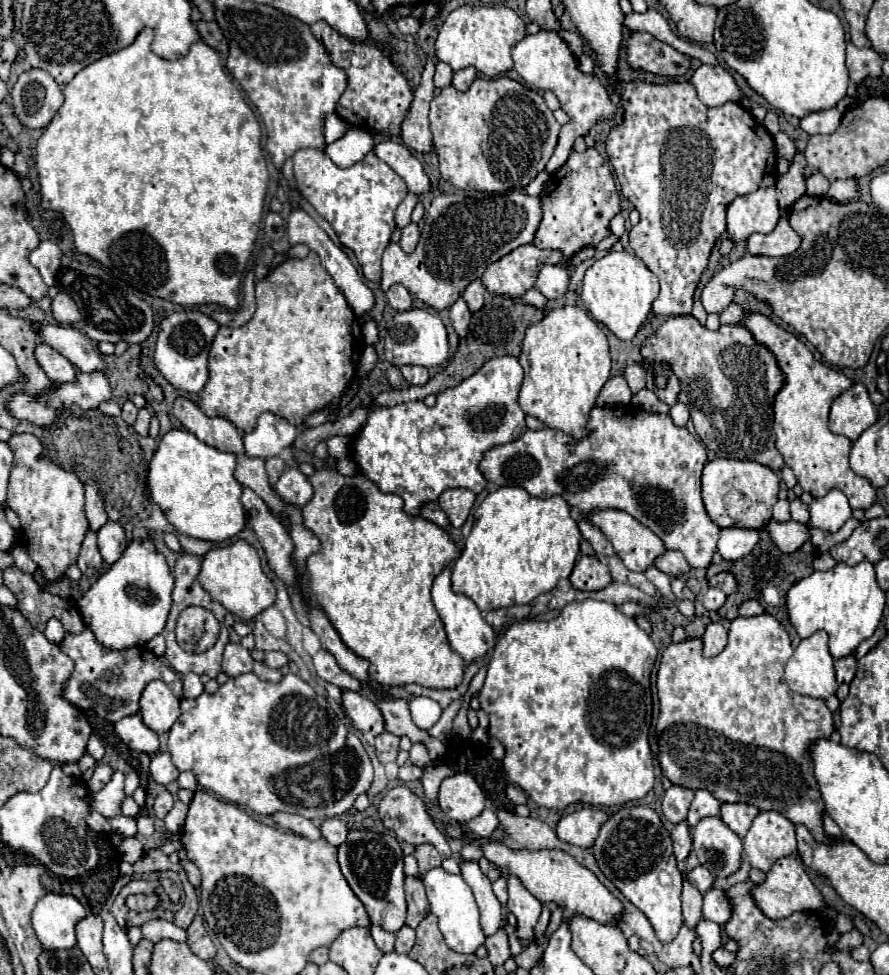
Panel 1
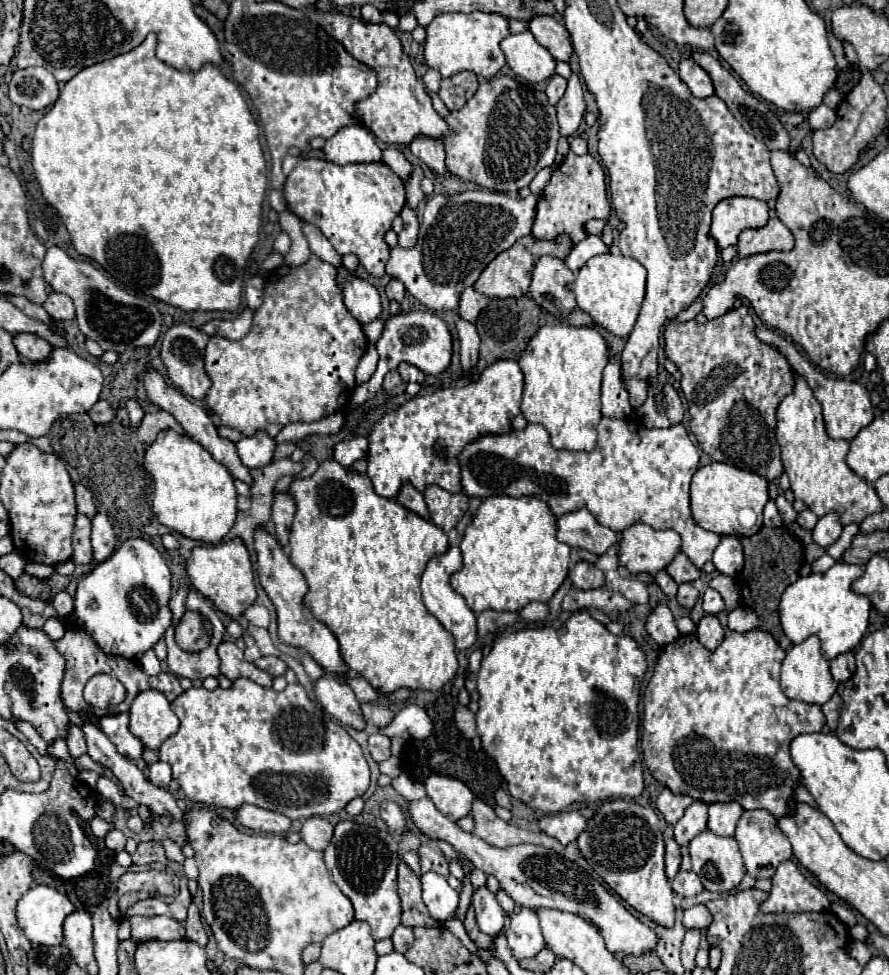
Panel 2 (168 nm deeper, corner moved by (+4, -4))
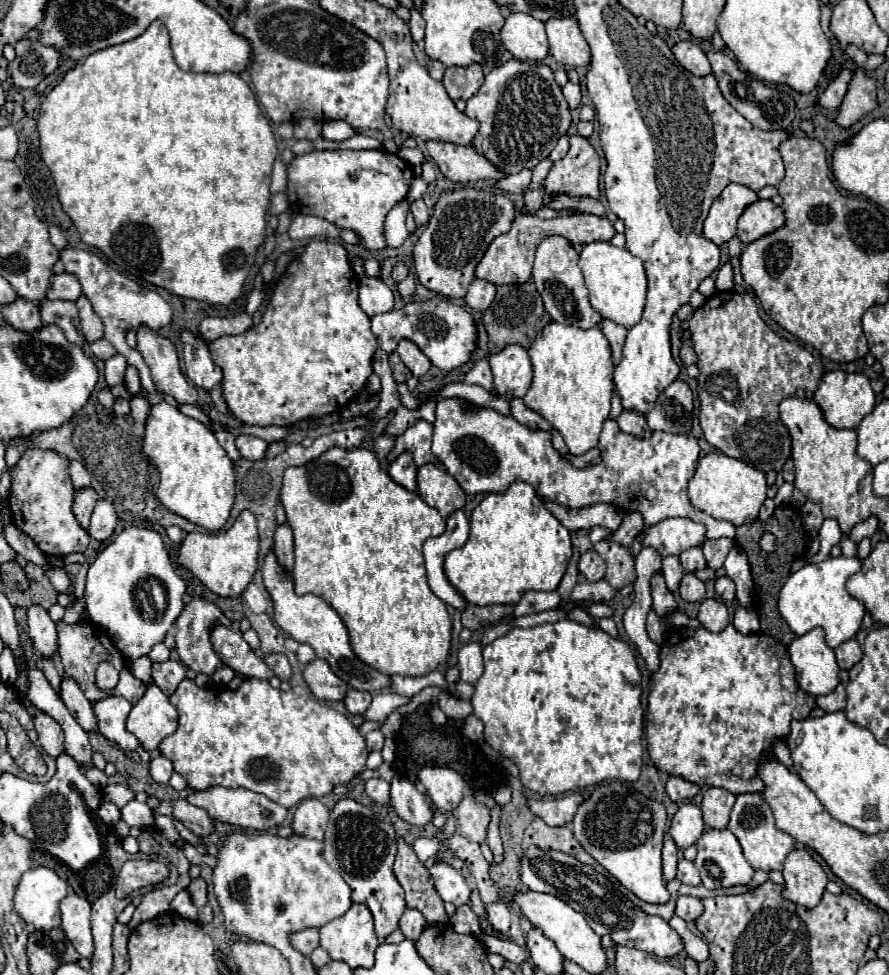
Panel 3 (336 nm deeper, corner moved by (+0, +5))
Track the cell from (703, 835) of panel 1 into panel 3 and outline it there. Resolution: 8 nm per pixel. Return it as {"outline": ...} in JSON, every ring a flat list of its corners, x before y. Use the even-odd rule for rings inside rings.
{"outline":[[728,828,706,830,696,842,698,856,694,860,706,888,728,888,750,884,754,868,744,860,740,842]]}

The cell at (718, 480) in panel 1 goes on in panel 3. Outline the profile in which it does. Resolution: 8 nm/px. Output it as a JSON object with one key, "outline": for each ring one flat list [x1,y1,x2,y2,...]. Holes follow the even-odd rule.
{"outline":[[712,452,700,458,698,470,688,486,688,498,708,516,728,520,734,526,742,526,758,518,758,510,766,500,766,476,742,460,724,456,722,452]]}

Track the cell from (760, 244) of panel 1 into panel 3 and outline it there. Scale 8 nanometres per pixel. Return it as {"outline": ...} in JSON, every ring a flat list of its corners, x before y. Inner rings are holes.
{"outline":[[772,200,752,202,738,218,738,238,742,244,750,244,784,224,784,212]]}

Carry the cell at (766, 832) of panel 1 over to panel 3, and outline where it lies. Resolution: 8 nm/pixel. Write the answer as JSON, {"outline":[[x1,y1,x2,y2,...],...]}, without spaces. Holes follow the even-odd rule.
{"outline":[[758,792,756,794,738,794,736,796,736,804,734,804,732,812,730,812,728,830,738,838,740,846,744,850,744,858,748,860,748,864,754,870,764,870,764,872,782,870,788,852,794,850,794,838,774,826,772,810,766,804,766,800,762,798,762,794,758,794]]}

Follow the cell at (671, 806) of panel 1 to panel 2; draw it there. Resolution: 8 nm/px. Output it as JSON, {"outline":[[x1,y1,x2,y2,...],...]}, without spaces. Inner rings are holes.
{"outline":[[662,789,662,793,660,793,658,799,656,799,656,807,658,807,658,811,664,815,666,823,672,823,672,825,674,825,674,823,684,815,686,807,688,807,692,801,694,801,694,799,688,797,688,795,676,795,676,793,672,793,670,789]]}

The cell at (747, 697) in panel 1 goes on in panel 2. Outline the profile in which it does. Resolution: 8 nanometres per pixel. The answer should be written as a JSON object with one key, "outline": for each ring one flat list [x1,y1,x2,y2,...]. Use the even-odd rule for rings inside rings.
{"outline":[[726,629,724,641,712,653,708,649,704,649,704,645,700,645,700,641,694,633,692,635,680,635,676,641,664,645,664,649,660,649,660,657,658,657,658,663,654,667,654,675,648,681,646,691,644,691,642,755,644,755,644,763,650,769,650,773,654,775,654,779,658,779,662,785,666,785,672,793,684,793,684,795,690,795,692,799,698,799,698,801,704,801,704,803,738,801,748,811,750,809,768,809,774,817,792,815,794,813,792,801,796,801,794,793,796,793,796,787,802,785,802,775,800,775,800,769,790,759,790,743,798,735,820,733,822,727,826,725,826,717,824,717,820,705,798,703,798,701,788,699,782,693,782,689,780,689,780,665,782,665,784,657,786,657,786,653,780,649,776,639,768,631,760,631,760,629,752,629,752,631,746,631,746,633,736,633,736,631]]}

